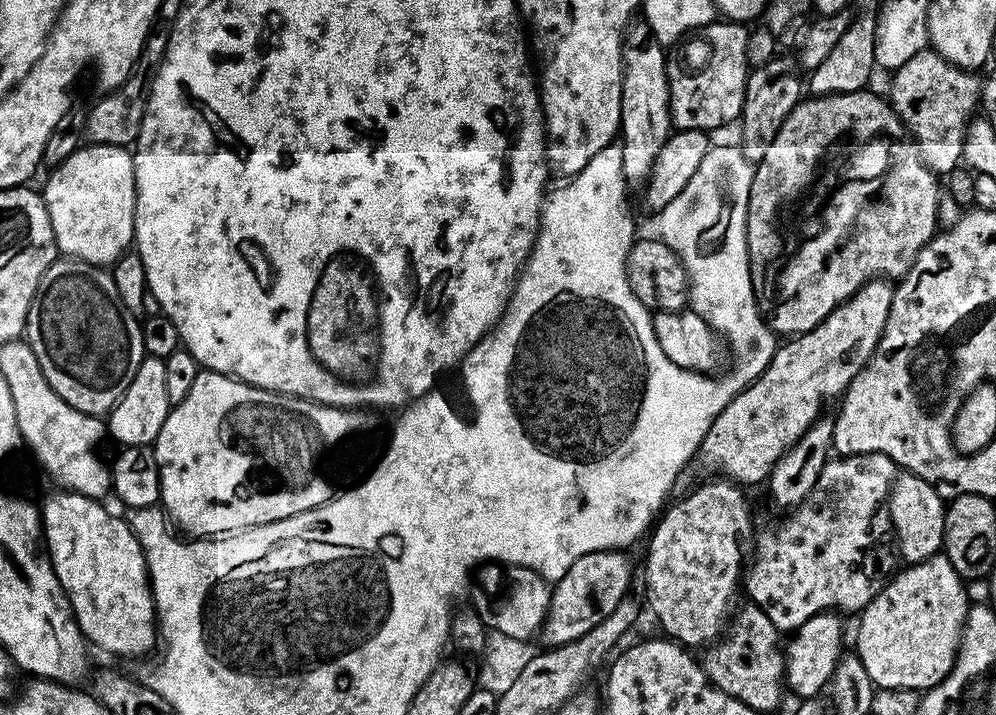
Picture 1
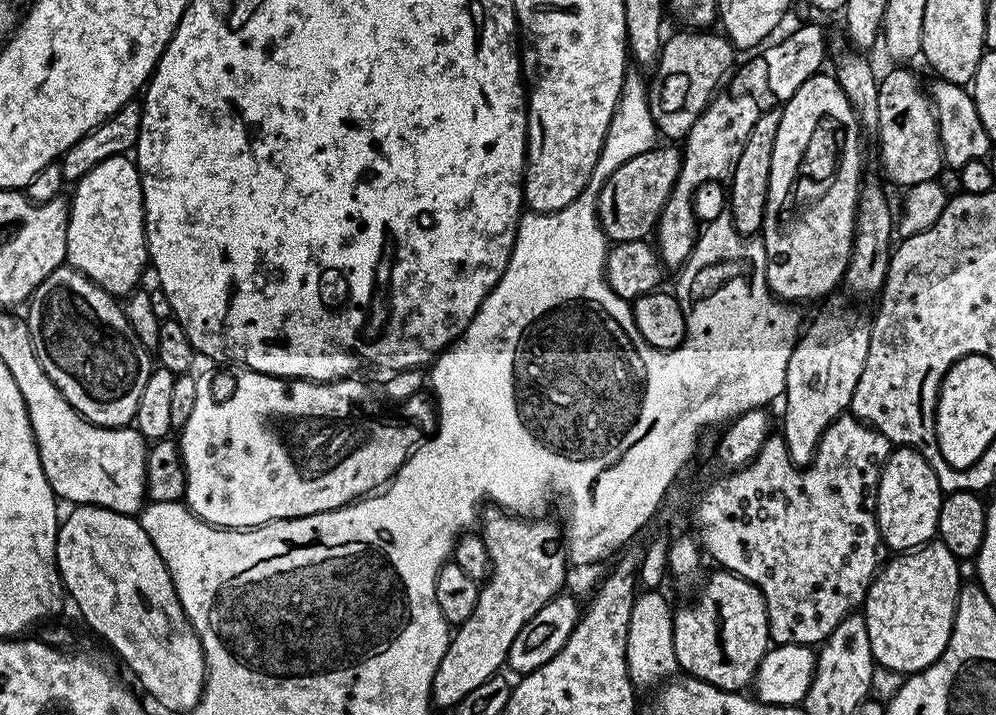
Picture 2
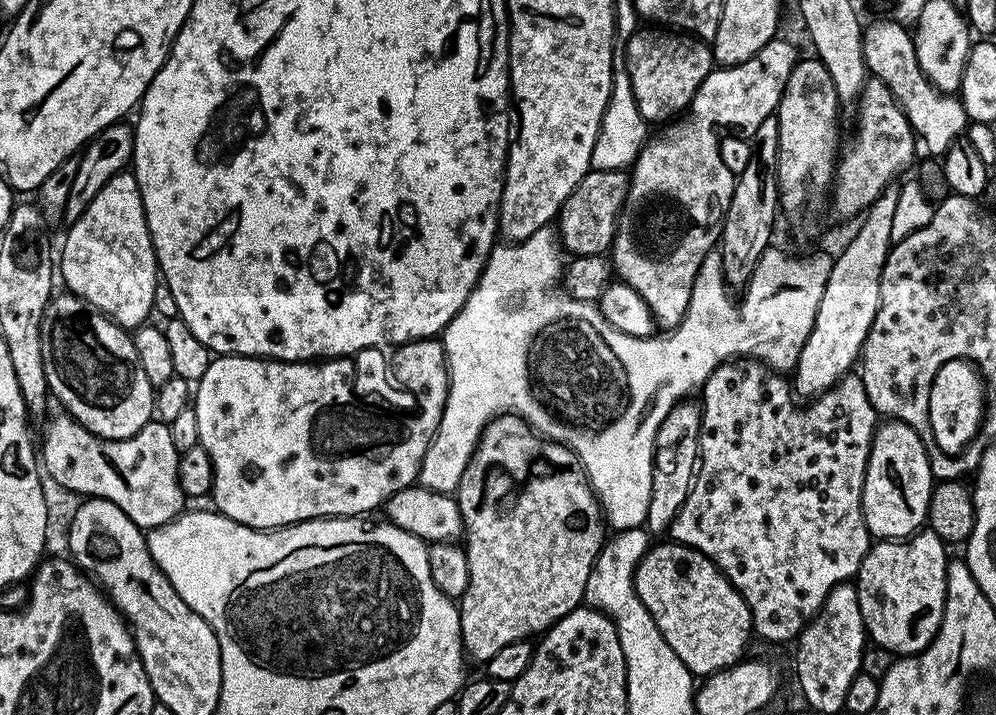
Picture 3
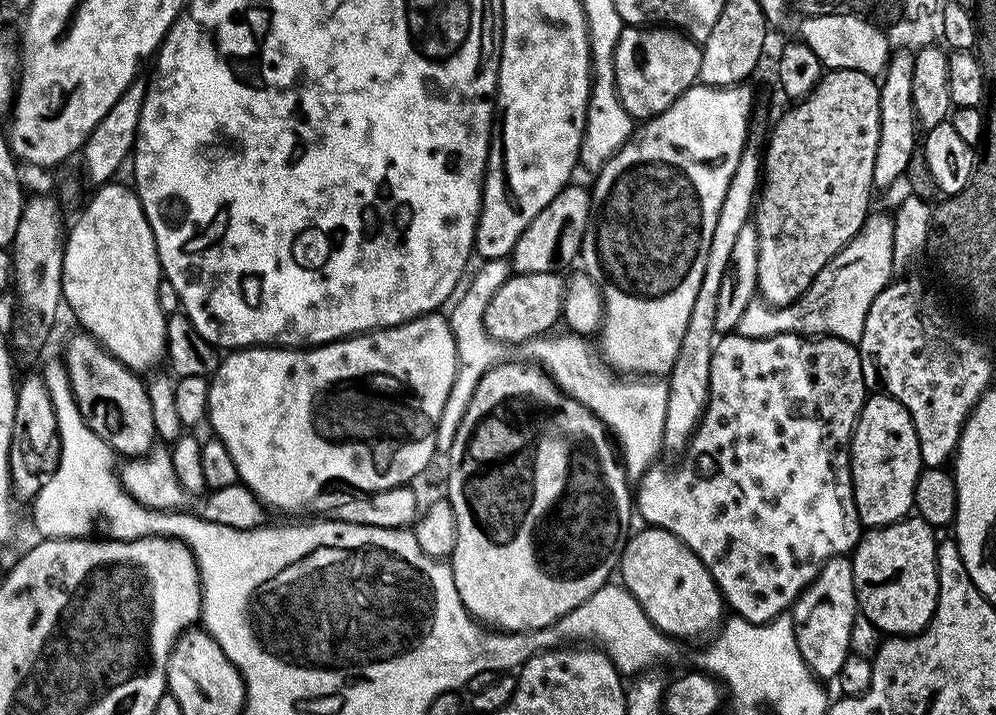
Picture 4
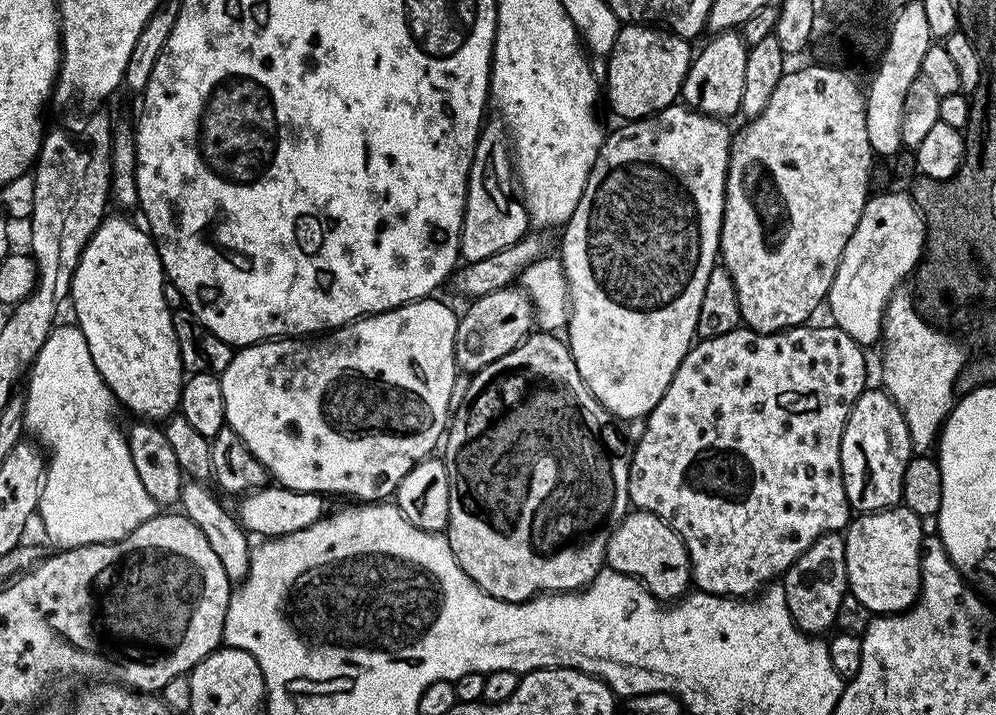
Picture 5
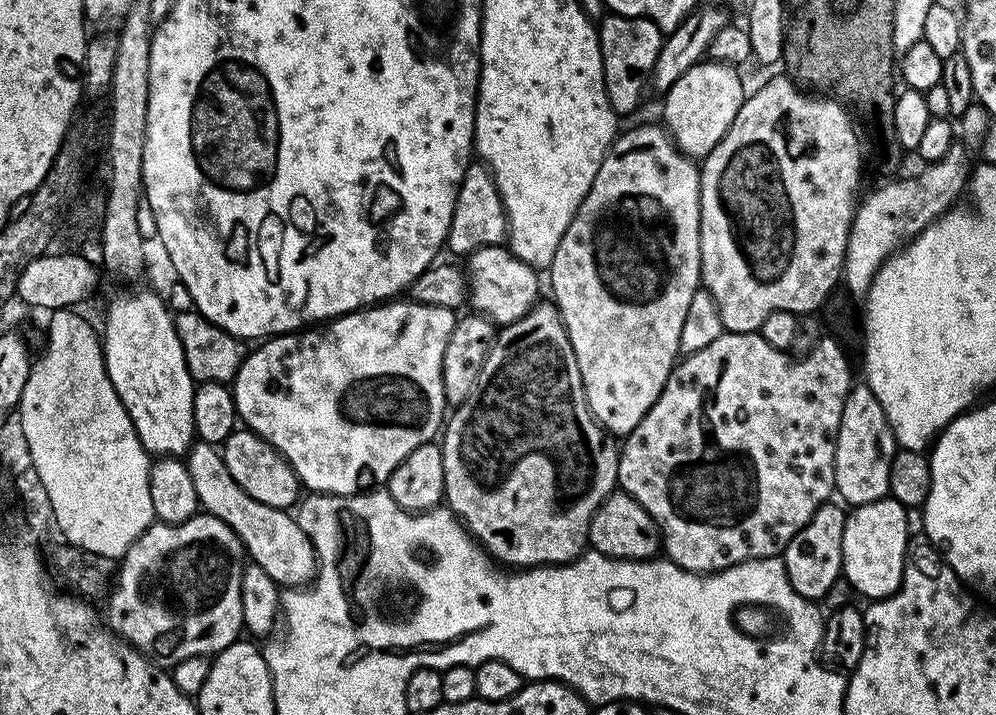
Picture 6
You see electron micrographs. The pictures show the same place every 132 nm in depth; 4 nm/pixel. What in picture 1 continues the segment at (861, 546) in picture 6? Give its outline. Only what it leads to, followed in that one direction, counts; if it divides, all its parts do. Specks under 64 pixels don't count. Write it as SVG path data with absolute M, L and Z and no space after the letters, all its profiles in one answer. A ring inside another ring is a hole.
M937 554L917 564L901 567L882 591L859 613L860 629L856 632L855 655L860 657L866 674L876 688L915 688L927 690L950 674L960 648L960 632L970 607L964 593L965 581L956 573L947 556Z

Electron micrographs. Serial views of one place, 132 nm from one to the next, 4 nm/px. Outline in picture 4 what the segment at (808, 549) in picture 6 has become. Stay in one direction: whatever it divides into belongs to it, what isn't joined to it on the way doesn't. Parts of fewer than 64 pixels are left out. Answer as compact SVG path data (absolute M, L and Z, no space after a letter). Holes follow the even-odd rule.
M847 555L831 556L790 609L798 650L808 669L821 681L835 681L838 670L842 670L842 662L850 655L850 626L854 626L857 614L852 561Z

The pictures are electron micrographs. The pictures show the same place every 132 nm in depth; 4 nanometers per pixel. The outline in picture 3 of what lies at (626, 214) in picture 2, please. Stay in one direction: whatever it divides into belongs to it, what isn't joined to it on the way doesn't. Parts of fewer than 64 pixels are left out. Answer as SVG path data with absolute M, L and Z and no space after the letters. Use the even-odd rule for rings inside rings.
M590 170L582 182L578 182L570 198L566 198L560 207L558 236L563 247L572 251L573 257L602 256L611 249L612 239L616 237L616 226L624 210L624 199L628 197L629 179L629 173L624 170Z

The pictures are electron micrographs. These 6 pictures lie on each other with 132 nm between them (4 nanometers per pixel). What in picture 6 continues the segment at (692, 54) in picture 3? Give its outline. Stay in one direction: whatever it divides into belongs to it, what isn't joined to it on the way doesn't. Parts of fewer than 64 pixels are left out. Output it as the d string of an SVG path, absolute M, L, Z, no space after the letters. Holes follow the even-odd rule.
M608 14L599 21L598 31L606 94L617 117L624 118L639 106L644 87L649 87L650 77L655 70L655 63L658 62L659 51L662 50L666 36L654 21L647 20L644 16Z

